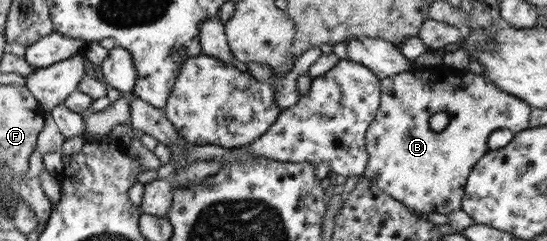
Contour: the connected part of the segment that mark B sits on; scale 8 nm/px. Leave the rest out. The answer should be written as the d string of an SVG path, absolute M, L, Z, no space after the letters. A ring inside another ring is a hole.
M432 68L428 70L404 71L380 81L379 105L364 134L364 149L368 156L367 166L362 176L368 177L378 188L401 202L406 208L412 208L422 216L429 218L433 213L448 215L460 209L463 186L474 164L486 154L486 140L490 132L506 128L512 133L528 128L531 106L515 96L510 96L496 88L483 74L470 74L472 80L466 86L450 86L446 76L436 80ZM436 112L444 112L448 117L446 126L439 132L428 127L428 118Z

